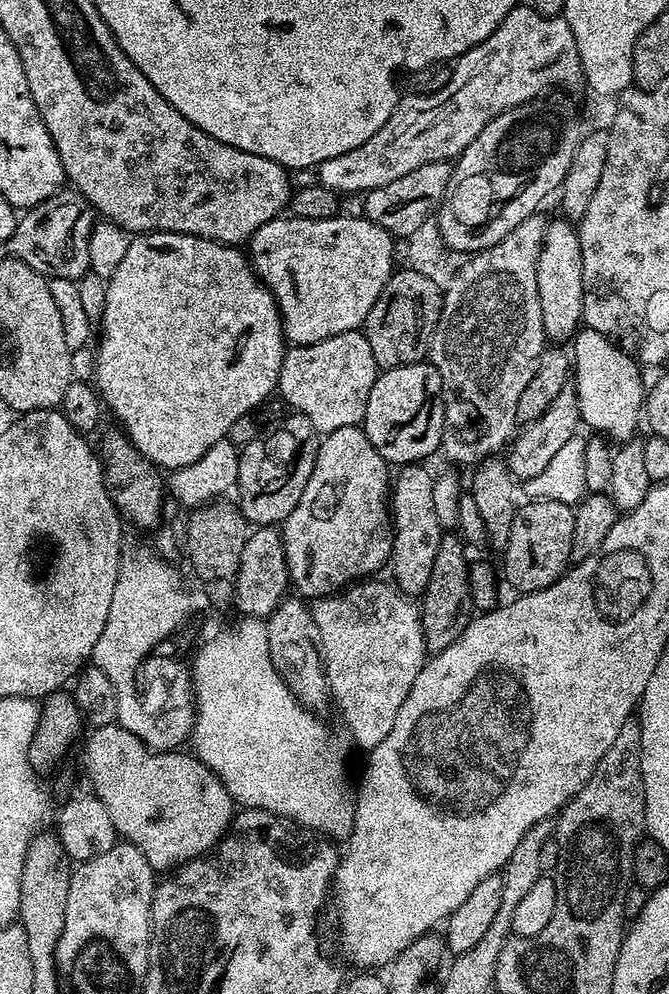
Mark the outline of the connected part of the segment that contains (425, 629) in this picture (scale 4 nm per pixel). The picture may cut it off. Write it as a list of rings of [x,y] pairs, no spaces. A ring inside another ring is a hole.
[[[441,535],[438,554],[434,554],[430,578],[418,600],[424,647],[432,654],[446,650],[450,642],[457,640],[474,615],[469,584],[470,560],[464,557],[464,548],[466,549],[465,541],[459,535]]]

